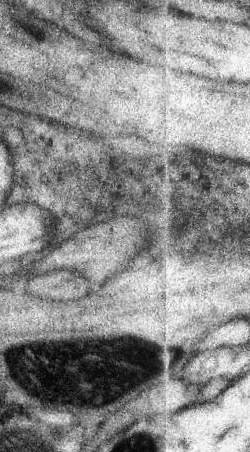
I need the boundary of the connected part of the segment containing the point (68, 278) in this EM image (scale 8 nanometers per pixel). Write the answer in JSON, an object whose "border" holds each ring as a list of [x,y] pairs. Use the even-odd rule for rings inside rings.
{"border":[[[50,271],[29,278],[27,293],[33,297],[74,301],[88,295],[88,281],[74,271]]]}

